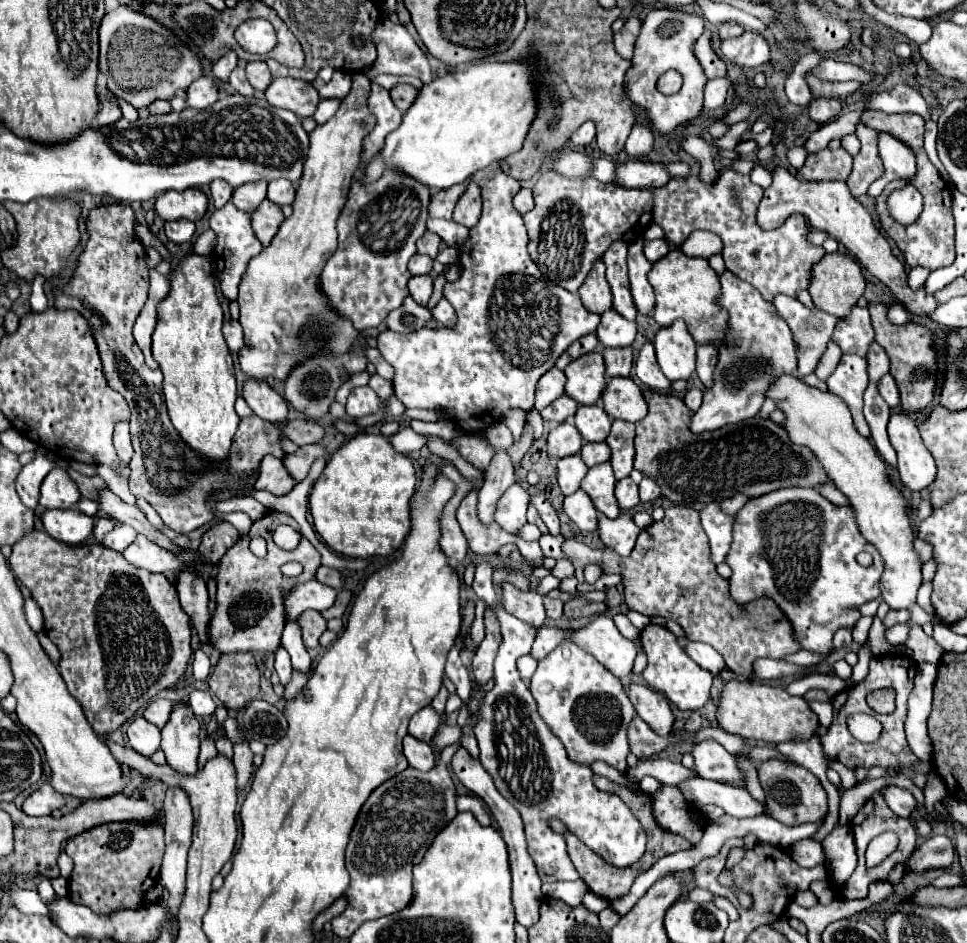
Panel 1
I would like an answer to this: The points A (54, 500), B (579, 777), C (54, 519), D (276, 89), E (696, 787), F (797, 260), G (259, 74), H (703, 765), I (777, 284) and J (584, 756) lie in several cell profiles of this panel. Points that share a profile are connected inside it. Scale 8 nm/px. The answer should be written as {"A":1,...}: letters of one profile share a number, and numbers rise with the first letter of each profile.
{"A":1,"B":2,"C":3,"D":4,"E":5,"F":6,"G":7,"H":8,"I":6,"J":9}

